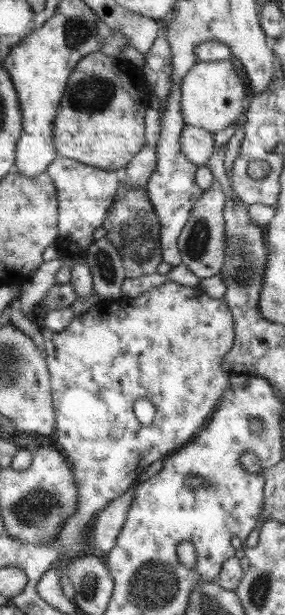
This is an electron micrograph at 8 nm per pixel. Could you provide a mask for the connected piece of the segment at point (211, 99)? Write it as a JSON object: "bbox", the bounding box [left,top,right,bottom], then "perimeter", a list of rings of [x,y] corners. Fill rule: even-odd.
{"bbox":[180,61,248,133],"perimeter":[[[232,61],[196,63],[183,78],[180,106],[182,106],[184,123],[202,127],[212,133],[232,126],[244,118],[245,111],[248,109],[248,97],[244,93],[246,90],[246,85]]]}

